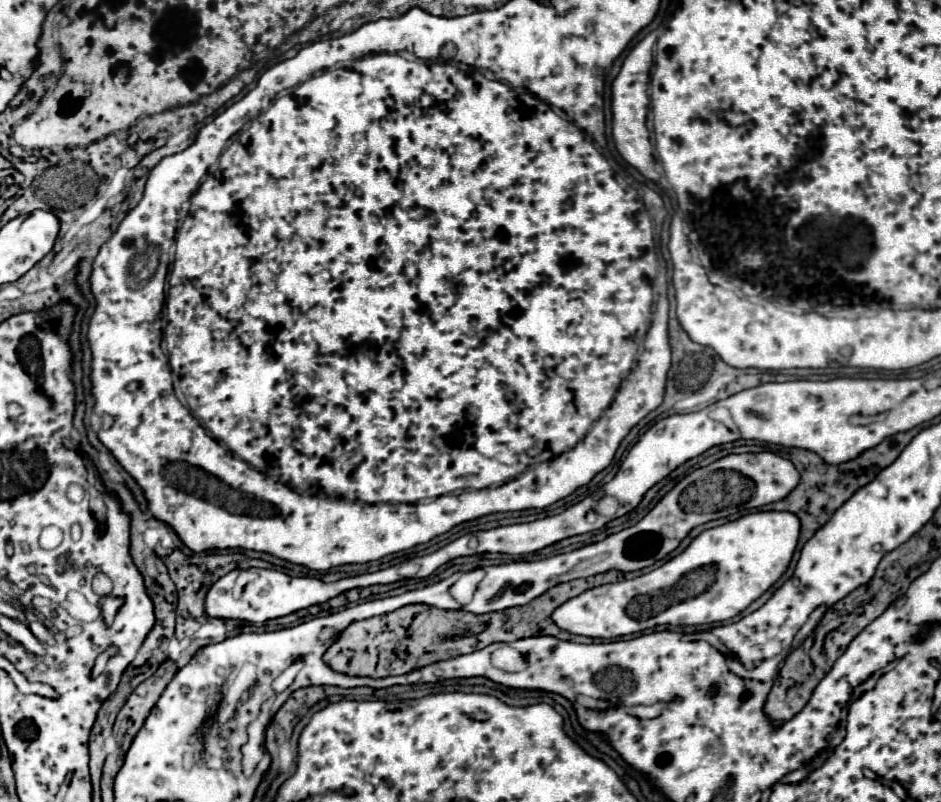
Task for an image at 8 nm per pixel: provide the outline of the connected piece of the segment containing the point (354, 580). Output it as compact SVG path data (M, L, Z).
M391 566L379 572L371 574L361 574L361 576L351 576L343 578L337 582L321 582L318 577L291 577L277 570L263 570L263 568L250 568L246 570L233 570L219 578L207 592L205 598L205 612L207 616L213 618L235 618L235 620L247 620L253 624L271 620L271 618L281 618L291 612L297 612L301 608L309 608L313 604L327 602L329 598L339 596L341 592L347 592L351 588L363 588L363 586L373 586L373 584L391 584L403 580L399 566Z

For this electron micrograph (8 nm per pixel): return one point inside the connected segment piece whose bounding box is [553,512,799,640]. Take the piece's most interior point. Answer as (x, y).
(724, 569)

